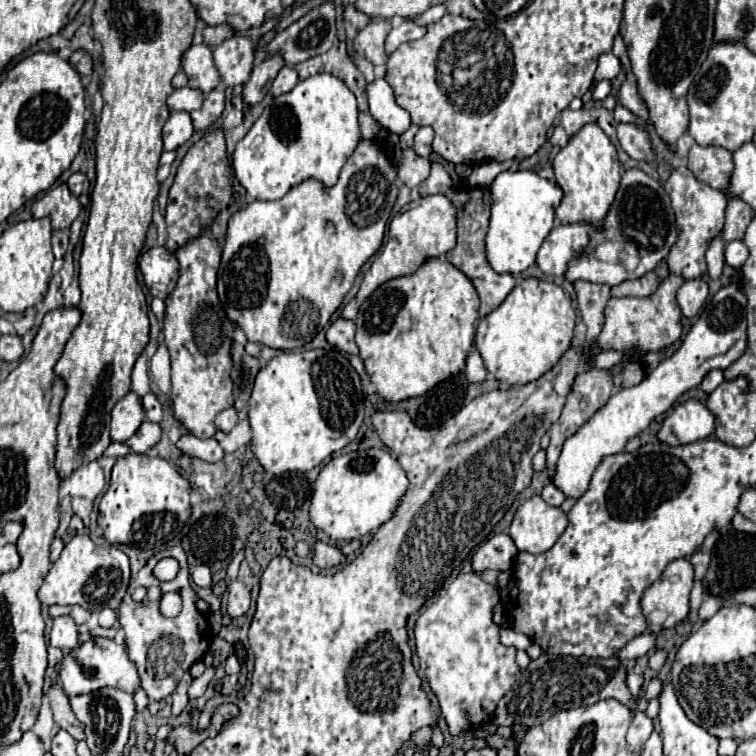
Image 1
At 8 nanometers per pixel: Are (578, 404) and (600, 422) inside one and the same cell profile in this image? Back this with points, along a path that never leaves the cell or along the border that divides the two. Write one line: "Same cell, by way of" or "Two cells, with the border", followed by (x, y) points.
Two cells, with the border (553, 474), (556, 472), (556, 466), (564, 442), (569, 437), (572, 437), (622, 388)

